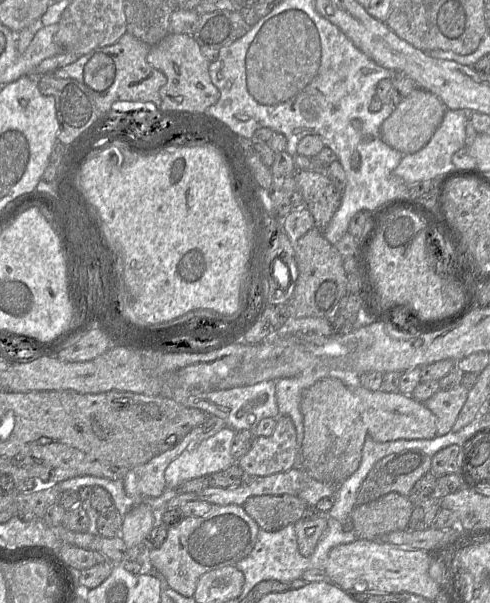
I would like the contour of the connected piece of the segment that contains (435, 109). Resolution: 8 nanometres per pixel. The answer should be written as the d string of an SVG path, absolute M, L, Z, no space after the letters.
M416 87L394 107L390 116L383 121L380 126L381 139L388 146L402 153L415 153L431 139L446 110L443 102L435 94Z

